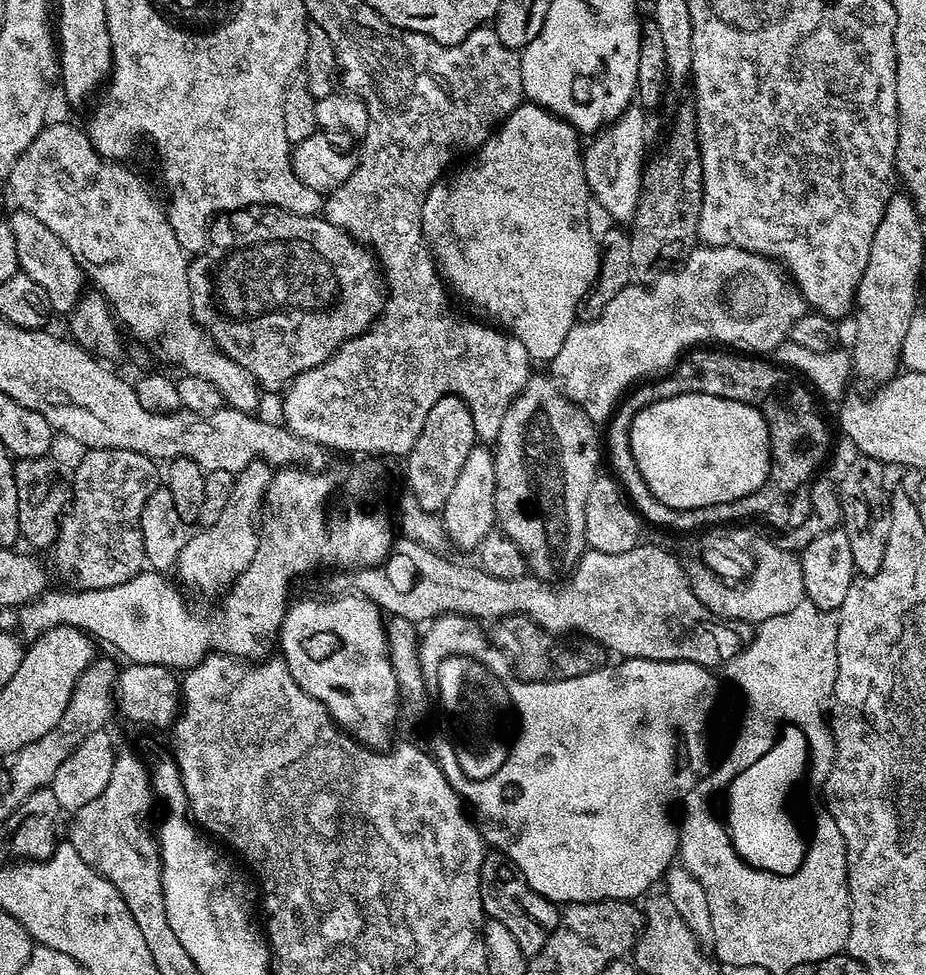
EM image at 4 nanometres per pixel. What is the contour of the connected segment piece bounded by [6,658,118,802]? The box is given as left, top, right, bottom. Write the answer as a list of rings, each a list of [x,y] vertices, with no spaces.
[[[93,659],[87,670],[80,675],[80,681],[74,686],[74,694],[58,726],[54,726],[50,734],[44,734],[42,738],[22,746],[14,753],[10,760],[12,763],[10,787],[6,792],[12,802],[26,799],[30,794],[34,794],[34,790],[49,787],[58,766],[62,766],[62,762],[70,758],[72,751],[90,734],[101,731],[107,725],[104,723],[111,718],[112,708],[114,712],[114,689],[117,675],[118,665],[116,666],[114,661]]]

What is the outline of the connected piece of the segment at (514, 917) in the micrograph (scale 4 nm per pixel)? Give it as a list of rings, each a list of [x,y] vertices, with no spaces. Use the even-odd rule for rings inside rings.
[[[492,850],[485,855],[480,871],[480,901],[485,917],[502,922],[502,926],[518,938],[518,946],[522,946],[524,955],[529,958],[539,954],[546,946],[548,933],[560,925],[561,909],[539,896],[503,852]]]

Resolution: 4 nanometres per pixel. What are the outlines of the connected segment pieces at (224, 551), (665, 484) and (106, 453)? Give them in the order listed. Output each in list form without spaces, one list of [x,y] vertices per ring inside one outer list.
[[[259,460],[249,465],[252,472],[242,469],[236,476],[234,494],[230,494],[230,502],[226,502],[218,522],[209,528],[201,527],[200,532],[193,531],[186,542],[186,550],[182,550],[180,555],[179,583],[200,596],[223,597],[234,581],[252,564],[258,547],[258,517],[274,472],[264,472],[267,461]]]
[[[681,391],[679,396],[647,404],[630,428],[632,461],[638,466],[650,494],[671,508],[690,512],[693,508],[734,502],[759,490],[772,471],[772,445],[768,441],[768,421],[754,404],[727,400],[708,392]]]
[[[89,448],[83,454],[85,456],[81,458],[80,465],[74,468],[72,502],[60,521],[60,533],[56,536],[54,553],[56,552],[57,566],[66,575],[72,576],[75,587],[93,592],[118,586],[145,571],[142,530],[137,524],[142,506],[146,506],[146,498],[154,494],[162,476],[161,473],[160,476],[156,473],[157,461],[130,450]]]

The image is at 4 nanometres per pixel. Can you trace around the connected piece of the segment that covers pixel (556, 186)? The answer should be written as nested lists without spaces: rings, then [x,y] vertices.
[[[531,102],[520,104],[505,118],[504,123],[492,133],[492,137],[469,159],[473,160],[461,172],[454,173],[455,171],[453,171],[451,175],[441,179],[430,189],[424,199],[422,214],[420,215],[424,239],[428,241],[428,247],[432,250],[433,257],[438,265],[438,271],[450,285],[451,291],[455,295],[457,292],[458,295],[468,298],[474,307],[481,308],[489,316],[485,316],[489,321],[495,322],[501,329],[507,330],[511,335],[518,337],[522,346],[526,346],[528,355],[536,362],[540,362],[540,360],[550,362],[556,357],[558,350],[562,350],[562,342],[566,342],[566,334],[570,334],[572,325],[577,323],[580,302],[587,296],[588,290],[596,281],[596,275],[600,269],[598,240],[594,232],[592,236],[592,228],[588,225],[590,193],[588,183],[584,177],[582,144],[579,144],[576,139],[578,139],[576,129],[566,123],[561,116],[555,116],[553,112],[547,112],[539,104]]]

